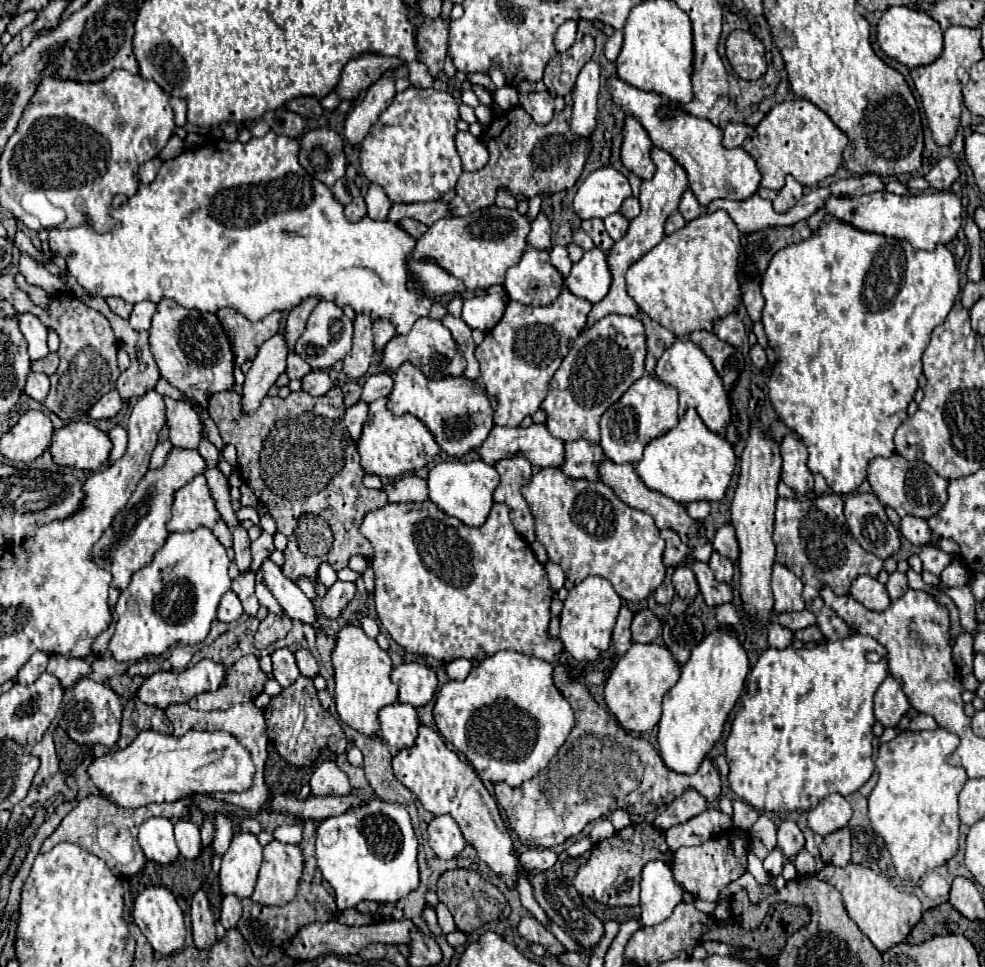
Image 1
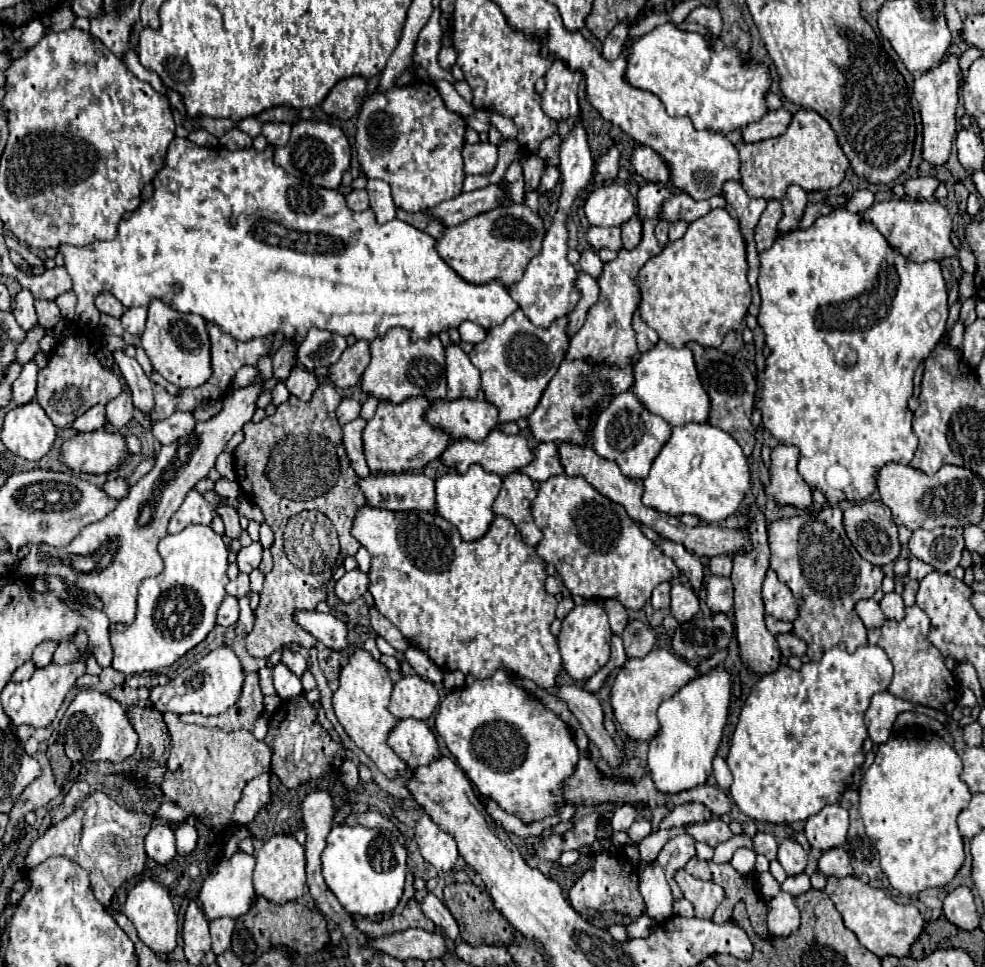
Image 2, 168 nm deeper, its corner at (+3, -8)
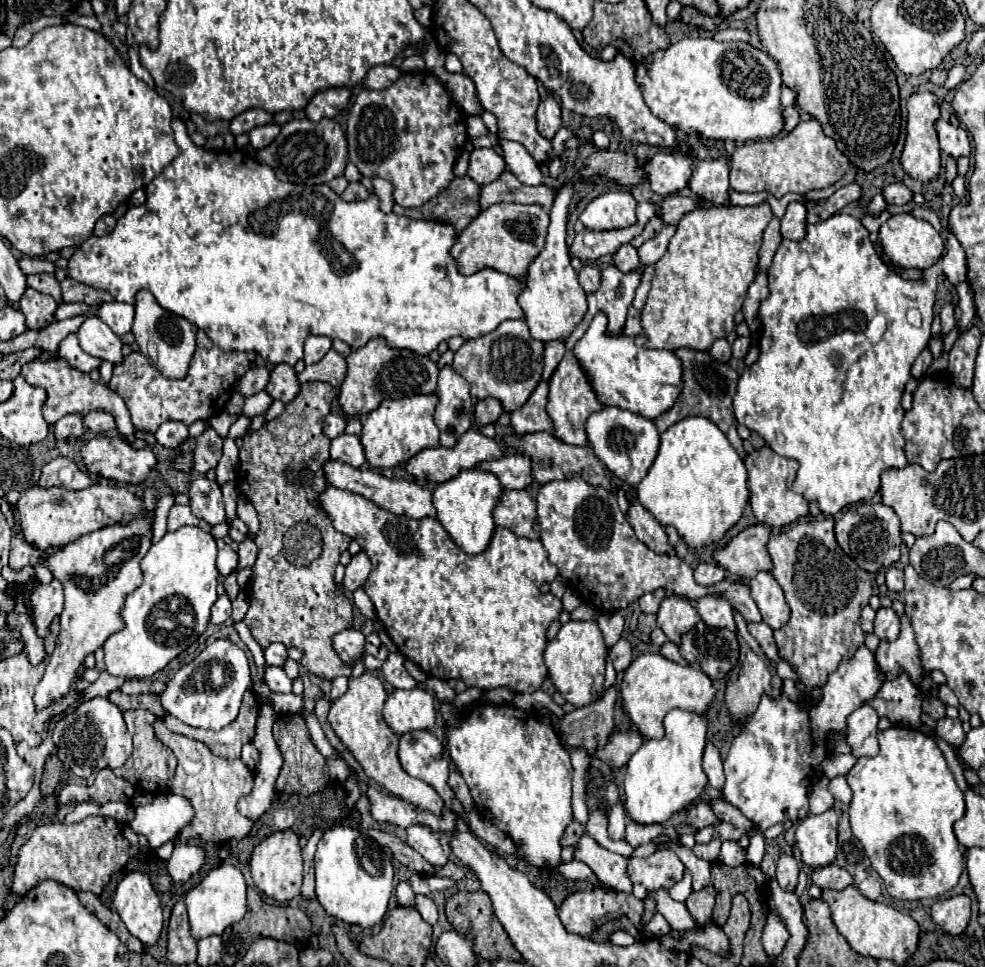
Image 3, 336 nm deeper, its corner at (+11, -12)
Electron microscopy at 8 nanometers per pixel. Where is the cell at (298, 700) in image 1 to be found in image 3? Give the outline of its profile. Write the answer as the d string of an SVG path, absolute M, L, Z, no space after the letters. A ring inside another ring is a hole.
M278 715L276 723L274 723L274 739L284 757L284 767L276 781L276 789L282 793L288 793L288 795L292 795L292 793L312 795L312 793L322 791L328 783L328 763L314 747L302 715Z

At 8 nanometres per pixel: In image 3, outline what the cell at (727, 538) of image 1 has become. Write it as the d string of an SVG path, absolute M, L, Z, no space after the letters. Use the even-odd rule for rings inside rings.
M700 563L694 569L694 579L700 585L714 585L720 583L726 577L726 571L720 565L710 565L710 563Z

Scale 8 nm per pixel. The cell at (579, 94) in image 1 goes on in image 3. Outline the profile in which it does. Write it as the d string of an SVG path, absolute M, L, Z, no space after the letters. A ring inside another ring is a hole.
M564 183L554 199L550 209L550 227L546 237L544 251L530 263L528 275L524 277L526 289L520 293L518 303L526 315L526 323L530 327L530 335L542 343L564 341L576 329L586 313L586 293L578 283L578 275L570 265L568 245L566 245L566 219L568 205L572 199L572 183Z

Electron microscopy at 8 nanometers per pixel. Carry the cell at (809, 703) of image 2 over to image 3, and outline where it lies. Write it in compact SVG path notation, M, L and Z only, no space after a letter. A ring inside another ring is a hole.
M862 645L852 659L840 663L838 671L828 677L822 699L812 707L800 707L786 695L778 699L762 697L756 713L744 723L740 735L732 741L724 759L726 785L722 797L738 807L748 819L758 825L755 838L750 838L746 860L757 867L765 854L764 831L776 823L798 821L808 813L808 785L820 773L820 763L826 755L824 739L832 731L846 729L846 717L866 699L872 699L882 687L882 675L872 651Z

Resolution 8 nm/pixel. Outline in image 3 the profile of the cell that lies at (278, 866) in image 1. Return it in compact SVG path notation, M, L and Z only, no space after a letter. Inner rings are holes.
M292 829L276 831L268 835L252 853L250 859L250 869L252 869L252 879L256 887L266 893L268 897L276 899L278 903L296 899L300 895L300 885L302 885L302 849L300 849L300 837Z

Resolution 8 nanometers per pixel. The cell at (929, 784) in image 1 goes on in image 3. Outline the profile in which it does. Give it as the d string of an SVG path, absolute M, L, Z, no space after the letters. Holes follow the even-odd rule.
M890 727L878 731L880 753L876 757L862 757L846 775L848 785L854 791L850 801L850 827L856 839L862 843L872 867L882 877L886 891L900 901L940 897L956 887L962 869L964 857L960 843L952 831L954 821L964 815L964 795L958 789L952 771L946 765L942 751L936 741L924 735L918 729Z

